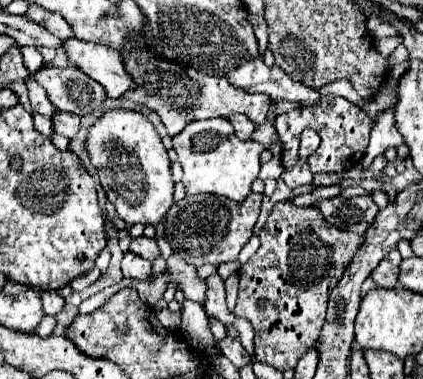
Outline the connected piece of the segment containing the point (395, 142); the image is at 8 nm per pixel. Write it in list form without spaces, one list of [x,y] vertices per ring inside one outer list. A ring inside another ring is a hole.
[[[386,108],[374,122],[374,128],[370,132],[370,144],[366,148],[366,154],[362,158],[362,166],[370,166],[370,162],[378,156],[384,154],[388,148],[400,148],[404,144],[404,138],[400,136],[394,120],[394,110]]]

